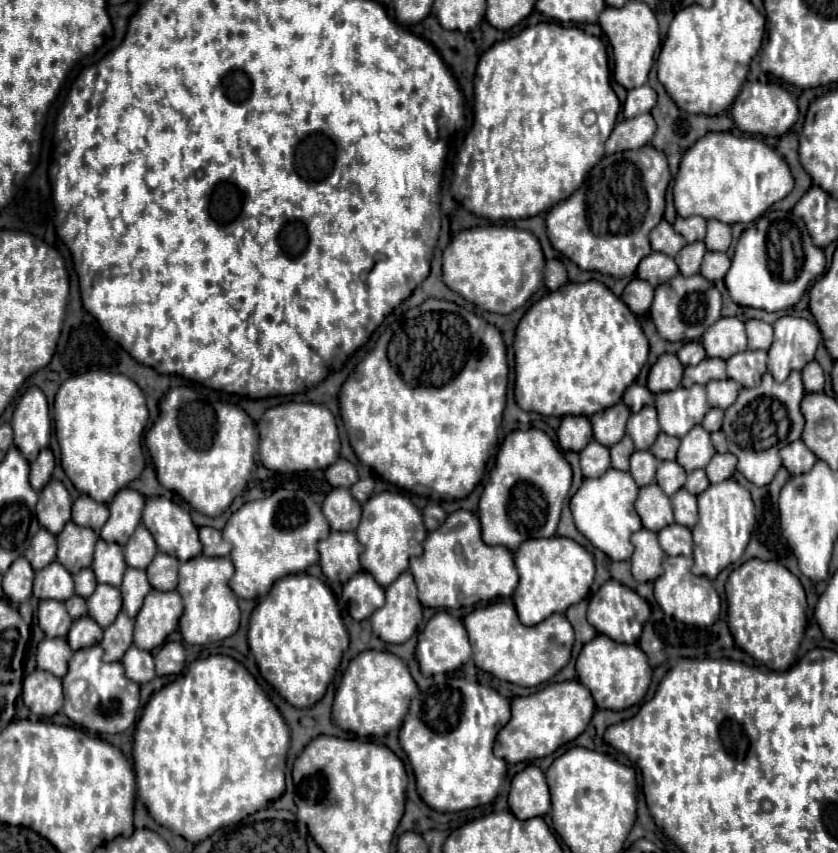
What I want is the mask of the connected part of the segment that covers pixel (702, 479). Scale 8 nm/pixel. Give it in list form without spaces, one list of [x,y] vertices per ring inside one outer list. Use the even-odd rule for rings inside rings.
[[[696,469],[696,471],[688,473],[688,479],[686,479],[686,485],[684,485],[684,487],[686,487],[690,493],[698,495],[698,493],[702,493],[708,485],[710,485],[710,481],[708,481],[706,473],[704,473],[702,469]]]

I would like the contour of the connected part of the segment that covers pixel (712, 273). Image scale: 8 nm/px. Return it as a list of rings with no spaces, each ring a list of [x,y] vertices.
[[[708,251],[708,253],[704,255],[700,275],[708,277],[708,281],[720,281],[720,279],[724,279],[724,275],[728,273],[730,263],[732,263],[732,261],[730,261],[730,257],[728,257],[726,253]]]

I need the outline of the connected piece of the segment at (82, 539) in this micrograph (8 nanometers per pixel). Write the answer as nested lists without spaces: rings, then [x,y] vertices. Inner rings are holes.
[[[68,521],[64,531],[58,535],[58,561],[70,573],[78,573],[80,569],[90,567],[96,541],[98,535],[92,529]]]

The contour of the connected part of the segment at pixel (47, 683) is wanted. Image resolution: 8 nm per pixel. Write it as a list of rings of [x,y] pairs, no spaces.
[[[36,669],[24,679],[24,705],[44,717],[52,717],[62,709],[62,681],[48,671]]]

